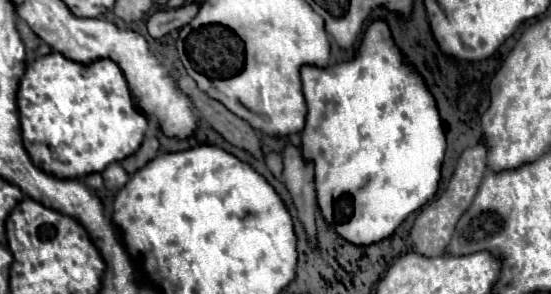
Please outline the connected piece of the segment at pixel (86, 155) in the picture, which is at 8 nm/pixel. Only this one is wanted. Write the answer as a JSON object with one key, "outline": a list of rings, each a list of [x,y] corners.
{"outline":[[[61,52],[41,56],[27,66],[17,88],[17,108],[23,144],[29,156],[39,168],[57,178],[83,178],[91,172],[103,172],[111,162],[121,162],[141,146],[149,126],[147,114],[135,108],[127,80],[115,62],[95,60],[91,64],[81,64],[65,58]]]}

